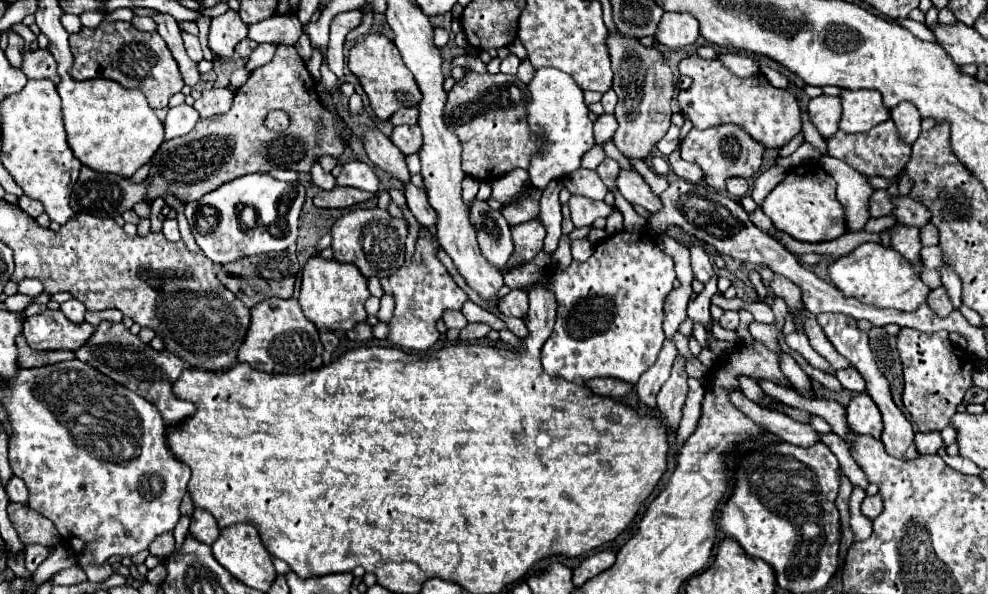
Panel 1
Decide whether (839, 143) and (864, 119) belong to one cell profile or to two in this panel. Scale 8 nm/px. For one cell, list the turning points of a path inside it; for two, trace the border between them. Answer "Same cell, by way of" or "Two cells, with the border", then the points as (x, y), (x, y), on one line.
Two cells, with the border (839, 130), (843, 130), (848, 134), (866, 133), (874, 128), (874, 126), (891, 119)

